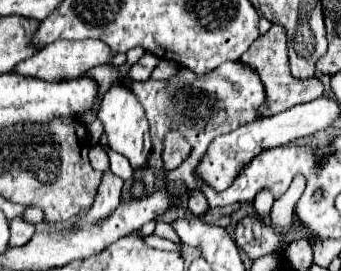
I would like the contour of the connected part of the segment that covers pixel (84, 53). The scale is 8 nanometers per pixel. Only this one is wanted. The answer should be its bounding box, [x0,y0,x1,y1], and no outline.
[16,39,116,81]

